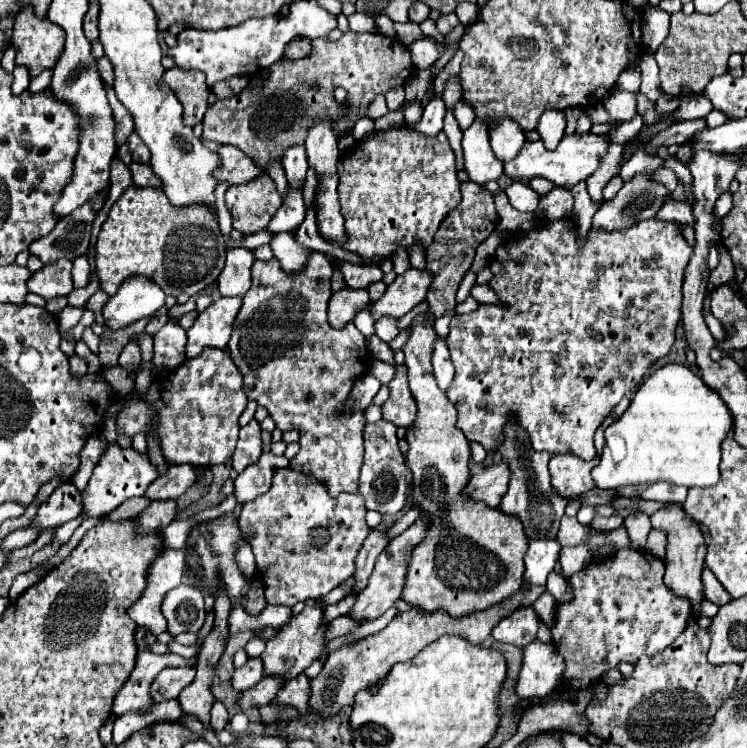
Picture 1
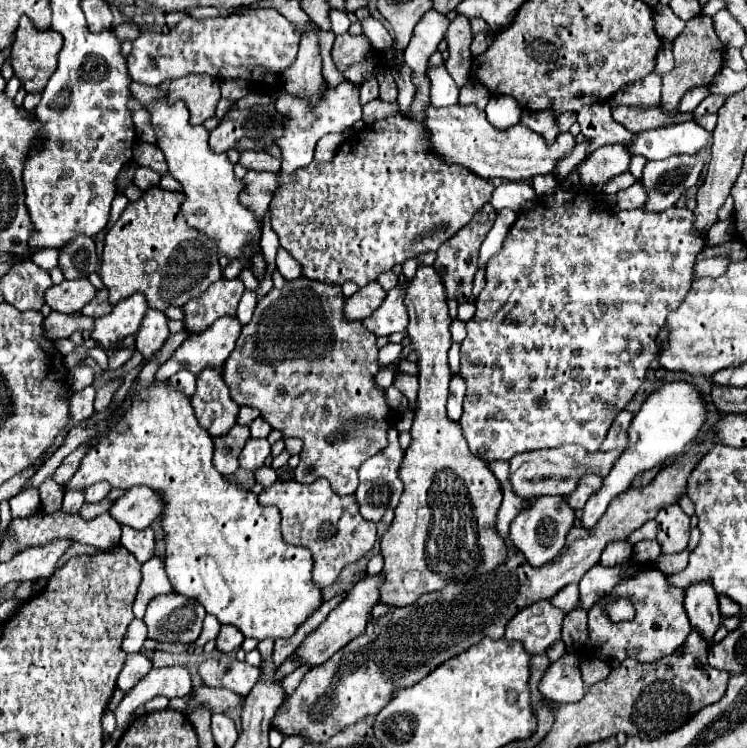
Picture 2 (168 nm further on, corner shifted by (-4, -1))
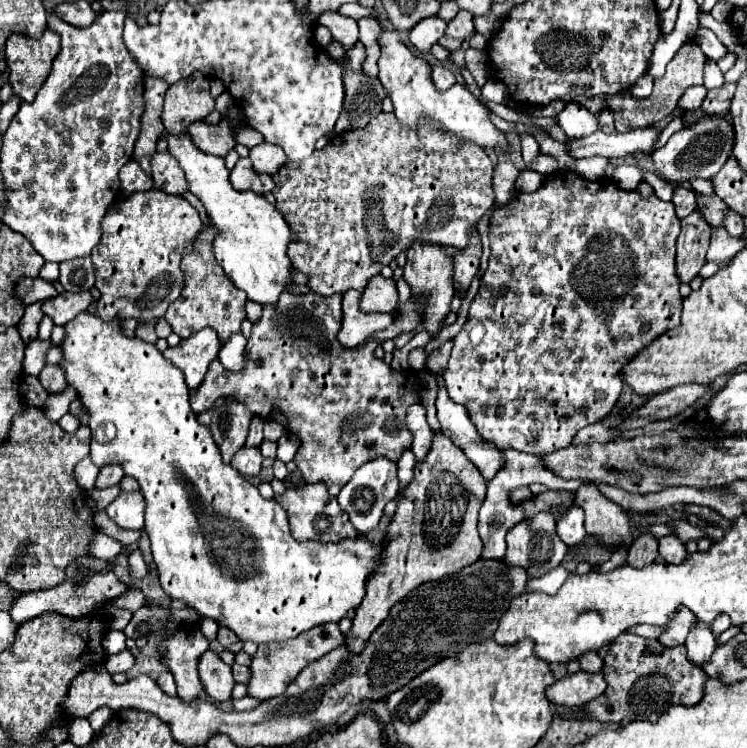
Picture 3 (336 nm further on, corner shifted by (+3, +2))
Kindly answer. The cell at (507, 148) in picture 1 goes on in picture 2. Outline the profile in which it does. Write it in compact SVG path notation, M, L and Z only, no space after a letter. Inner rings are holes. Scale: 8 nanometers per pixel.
M492 97L484 111L488 121L498 129L514 127L516 123L520 123L520 115L522 115L520 105L512 97Z

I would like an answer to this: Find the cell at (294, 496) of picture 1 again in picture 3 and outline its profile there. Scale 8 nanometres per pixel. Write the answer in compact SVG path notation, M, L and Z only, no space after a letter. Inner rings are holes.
M305 484L301 488L289 488L285 494L275 496L275 500L281 502L281 506L289 512L289 524L291 534L295 540L317 540L317 542L339 542L343 538L357 536L357 530L349 522L349 516L341 510L337 504L337 498L331 498L327 494L325 484Z

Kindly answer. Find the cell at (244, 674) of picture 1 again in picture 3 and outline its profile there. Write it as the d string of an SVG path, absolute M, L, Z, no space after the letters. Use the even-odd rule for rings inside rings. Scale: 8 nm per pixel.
M207 650L205 656L201 656L199 676L207 696L211 696L217 702L231 700L231 690L235 686L231 666L227 666L213 650Z

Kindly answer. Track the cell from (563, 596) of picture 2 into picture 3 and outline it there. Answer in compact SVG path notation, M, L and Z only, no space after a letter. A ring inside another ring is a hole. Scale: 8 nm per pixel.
M557 566L553 572L547 572L541 578L529 578L527 588L529 590L541 590L547 594L555 594L561 588L561 584L567 580L567 576L569 576L569 572L563 566Z

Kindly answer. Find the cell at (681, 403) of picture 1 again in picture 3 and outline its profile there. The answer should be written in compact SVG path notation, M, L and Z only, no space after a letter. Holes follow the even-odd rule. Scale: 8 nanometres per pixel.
M573 508L573 512L561 516L557 520L557 536L565 542L565 546L577 546L579 542L583 542L583 538L587 536L585 528L583 528L583 512L581 508Z

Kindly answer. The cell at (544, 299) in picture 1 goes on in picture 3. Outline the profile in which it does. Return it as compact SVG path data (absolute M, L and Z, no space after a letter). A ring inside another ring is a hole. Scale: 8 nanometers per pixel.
M559 170L555 176L545 178L535 192L517 192L505 206L495 208L489 226L489 264L481 278L481 288L471 302L469 318L463 330L453 338L451 358L443 372L449 398L467 408L469 420L483 440L497 444L501 450L519 450L537 456L549 454L567 448L579 428L603 420L613 410L623 388L619 374L621 368L631 362L643 348L647 348L657 336L679 324L681 294L675 274L675 240L679 236L679 230L681 226L673 202L663 202L655 194L643 198L637 190L623 190L607 178L591 182L579 174L573 174L573 170Z

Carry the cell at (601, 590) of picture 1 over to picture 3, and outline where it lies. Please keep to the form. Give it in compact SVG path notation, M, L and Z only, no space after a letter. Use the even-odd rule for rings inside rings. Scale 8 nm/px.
M689 610L685 612L677 612L677 616L667 624L667 630L659 636L659 642L663 646L679 646L679 644L685 644L685 638L689 634L689 630L697 624L697 616Z

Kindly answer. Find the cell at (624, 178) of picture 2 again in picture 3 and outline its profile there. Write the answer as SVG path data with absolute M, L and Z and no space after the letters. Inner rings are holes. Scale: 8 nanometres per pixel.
M621 164L615 168L615 174L613 174L613 182L623 188L623 190L635 190L641 182L645 182L643 178L643 172L635 166L627 166L627 164Z

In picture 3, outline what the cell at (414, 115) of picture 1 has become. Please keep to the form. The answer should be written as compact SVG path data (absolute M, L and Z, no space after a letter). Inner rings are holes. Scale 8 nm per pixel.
M429 16L421 20L413 30L411 30L411 44L419 52L431 50L433 44L439 42L439 38L445 34L445 22L439 16Z

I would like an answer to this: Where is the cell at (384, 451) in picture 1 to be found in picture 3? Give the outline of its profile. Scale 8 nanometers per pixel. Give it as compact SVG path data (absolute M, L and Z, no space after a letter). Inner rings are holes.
M385 458L371 460L369 464L363 464L353 478L341 488L337 500L339 506L349 514L351 524L357 528L357 532L369 532L375 528L383 516L383 508L389 500L393 500L399 492L399 480L397 480L397 464Z

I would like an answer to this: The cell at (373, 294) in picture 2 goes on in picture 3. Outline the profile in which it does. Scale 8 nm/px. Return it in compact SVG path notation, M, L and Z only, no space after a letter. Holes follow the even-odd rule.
M375 276L373 280L369 280L361 298L363 312L395 312L397 306L399 306L399 292L393 278Z

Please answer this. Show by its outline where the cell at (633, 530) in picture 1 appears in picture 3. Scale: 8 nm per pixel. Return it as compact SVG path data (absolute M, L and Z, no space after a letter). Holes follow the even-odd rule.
M663 536L659 540L659 552L661 552L661 560L667 560L669 564L681 564L685 556L689 556L685 542L677 540L677 536Z

